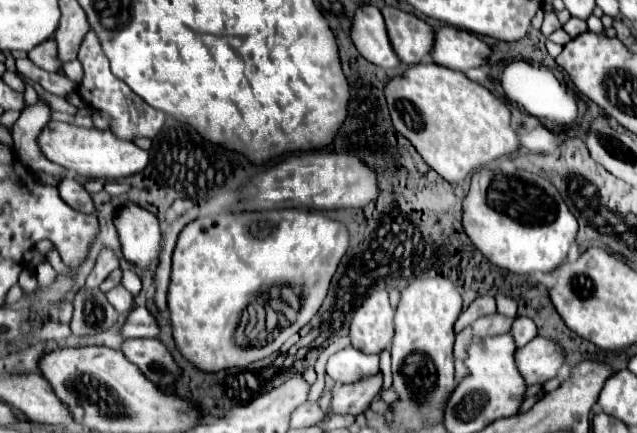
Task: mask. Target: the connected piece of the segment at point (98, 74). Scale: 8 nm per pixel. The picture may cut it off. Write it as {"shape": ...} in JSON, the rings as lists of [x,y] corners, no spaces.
{"shape":[[[89,32],[83,38],[77,58],[79,58],[79,62],[83,64],[83,70],[85,70],[85,76],[83,76],[81,84],[79,84],[79,94],[93,108],[103,110],[103,112],[107,112],[111,116],[113,134],[117,134],[119,138],[125,138],[125,140],[133,140],[137,136],[153,138],[161,130],[161,126],[165,122],[165,114],[151,108],[149,104],[145,104],[135,92],[129,90],[129,86],[125,82],[121,82],[117,76],[113,76],[113,72],[109,68],[109,60],[101,50],[95,32]]]}

